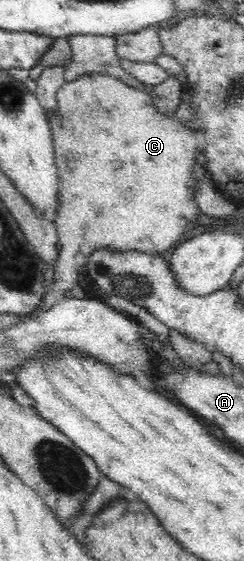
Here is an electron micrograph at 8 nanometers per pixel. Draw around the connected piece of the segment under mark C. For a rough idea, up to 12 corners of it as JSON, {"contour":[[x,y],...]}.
{"contour":[[101,73],[58,90],[62,245],[164,254],[201,215],[200,130]]}

